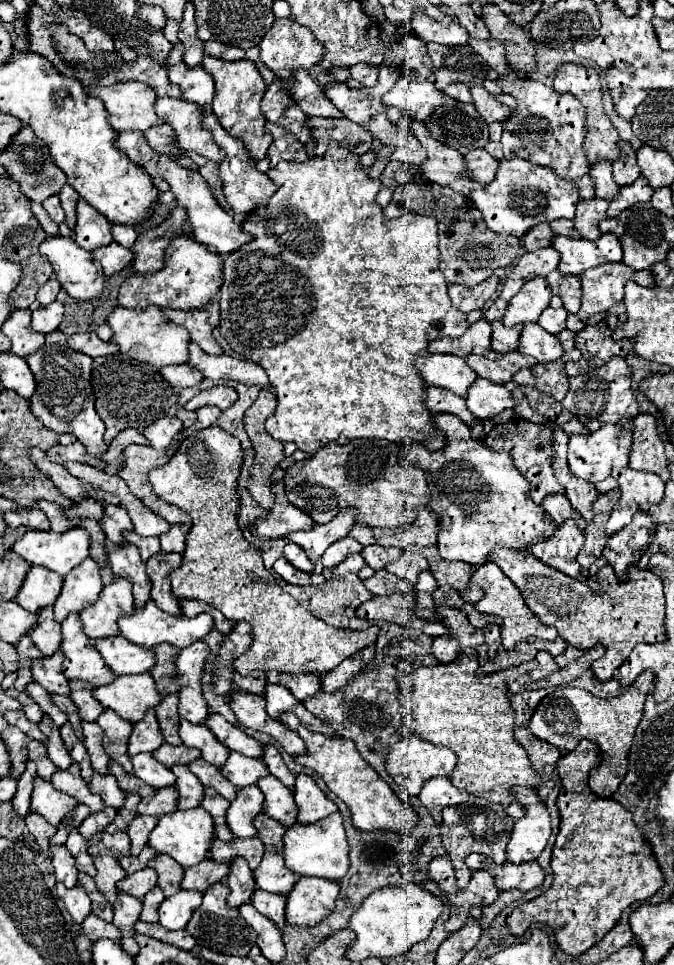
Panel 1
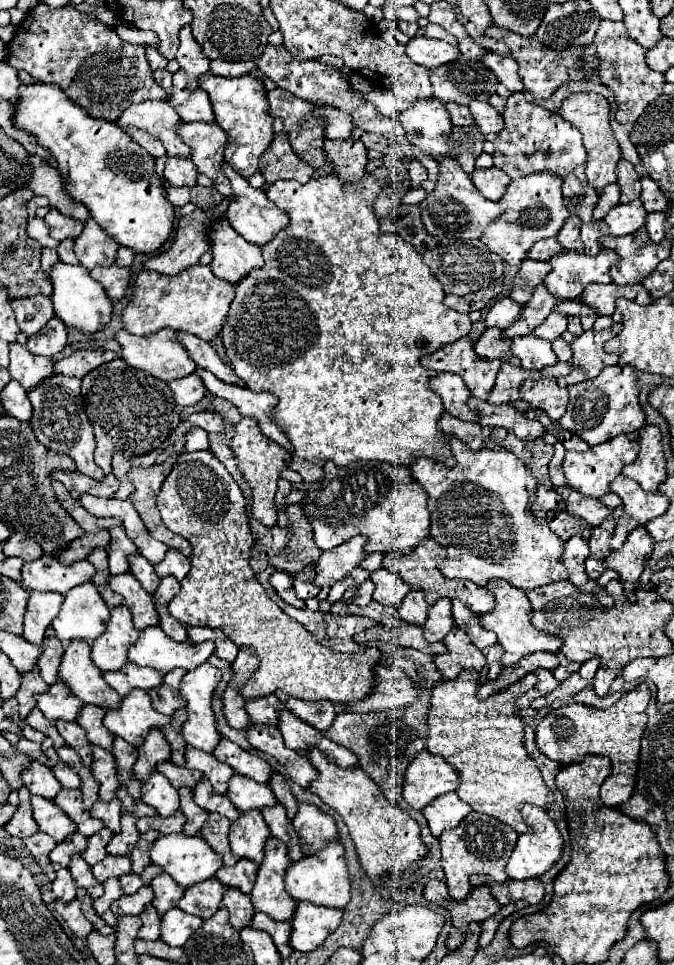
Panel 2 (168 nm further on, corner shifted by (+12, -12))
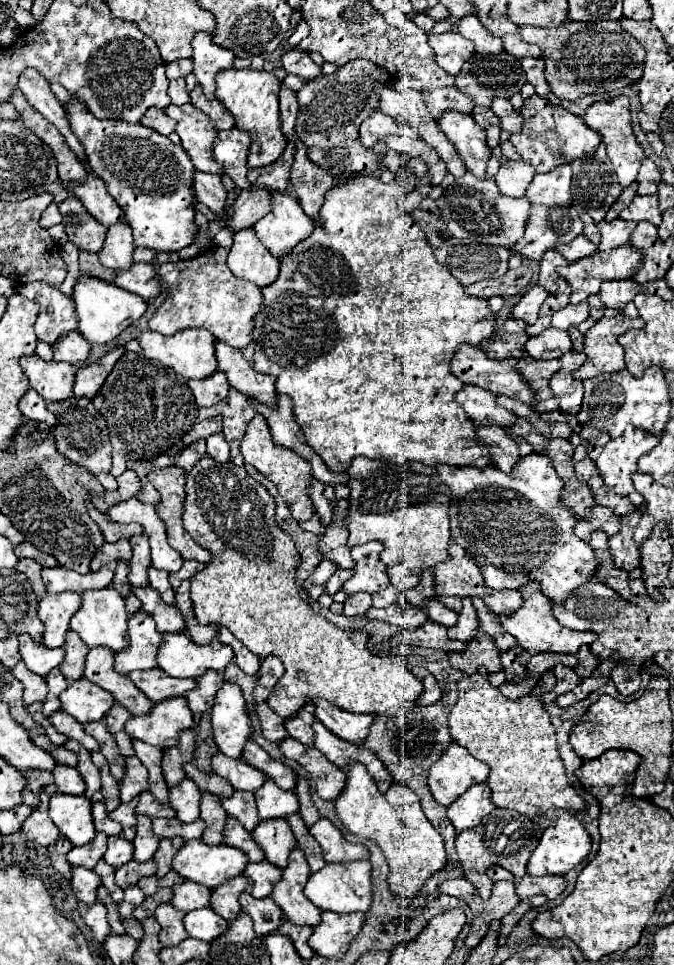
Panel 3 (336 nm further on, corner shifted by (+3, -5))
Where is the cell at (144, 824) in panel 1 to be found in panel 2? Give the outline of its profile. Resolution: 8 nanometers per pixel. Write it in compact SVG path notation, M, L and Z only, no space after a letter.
M156 831L142 833L136 849L130 853L132 873L136 873L136 875L142 875L142 873L144 873L144 867L148 867L148 863L150 863L150 847L152 847L152 843L154 843L158 837L160 837L160 833L156 833Z

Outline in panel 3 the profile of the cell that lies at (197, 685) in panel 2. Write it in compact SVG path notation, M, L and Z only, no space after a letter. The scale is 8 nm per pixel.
M223 680L221 690L217 690L211 708L211 724L217 748L231 758L239 758L243 744L251 736L251 722L245 712L241 688L235 682Z

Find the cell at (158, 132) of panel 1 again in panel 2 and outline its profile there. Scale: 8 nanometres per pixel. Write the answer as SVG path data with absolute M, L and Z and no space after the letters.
M168 157L166 169L164 169L164 177L168 179L168 183L172 183L172 187L196 187L198 185L198 169L190 159L174 159Z

